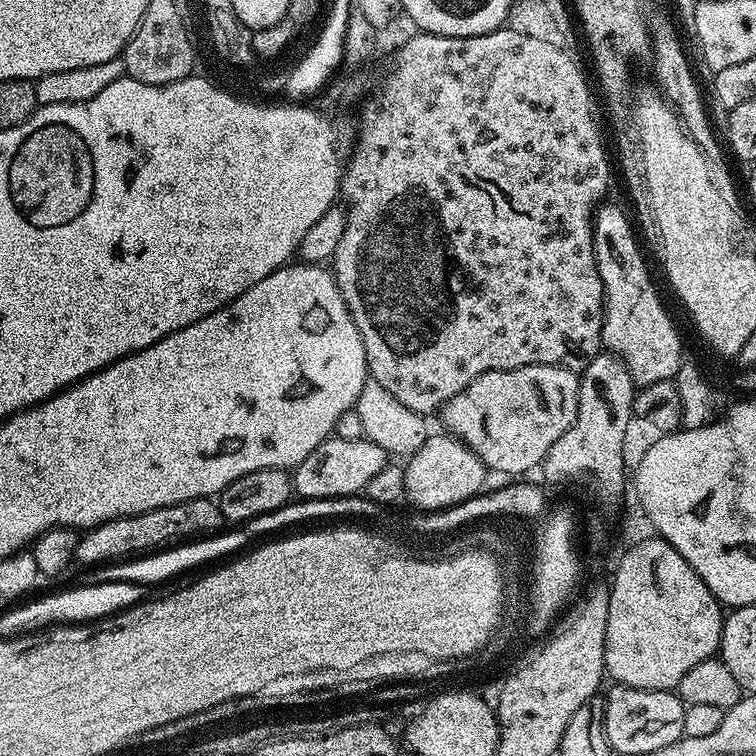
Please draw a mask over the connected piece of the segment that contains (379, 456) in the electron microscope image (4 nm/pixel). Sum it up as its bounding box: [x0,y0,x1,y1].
[290,434,389,500]

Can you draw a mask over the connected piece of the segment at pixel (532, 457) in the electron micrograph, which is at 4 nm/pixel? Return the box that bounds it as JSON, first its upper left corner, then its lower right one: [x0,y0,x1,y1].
[438,364,579,478]

